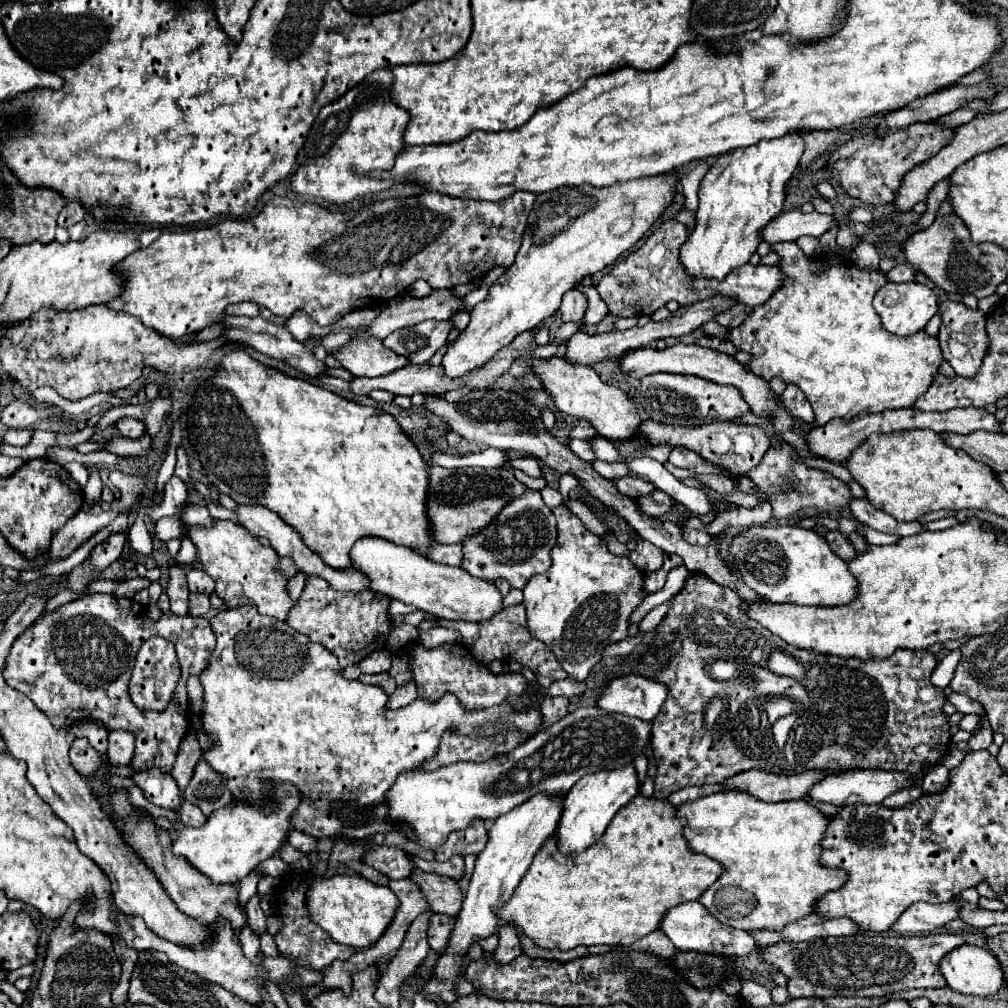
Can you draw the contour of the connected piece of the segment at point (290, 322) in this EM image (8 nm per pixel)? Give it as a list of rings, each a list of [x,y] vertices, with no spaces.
[[[296,311],[290,319],[286,319],[284,325],[292,333],[292,337],[298,341],[306,341],[310,337],[324,337],[324,335],[340,331],[340,327],[342,327],[340,321],[330,327],[320,327],[318,323],[312,323],[312,319],[306,315],[306,311]]]

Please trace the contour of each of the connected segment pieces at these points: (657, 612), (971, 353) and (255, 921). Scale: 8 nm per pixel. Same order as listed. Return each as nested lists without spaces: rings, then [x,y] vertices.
[[[667,601],[652,609],[638,624],[639,633],[646,634],[654,630],[657,627],[657,625],[661,622],[661,620],[665,617],[669,607],[670,602]]]
[[[944,301],[938,305],[938,311],[942,313],[942,325],[940,325],[940,349],[944,359],[952,365],[956,375],[972,379],[978,373],[978,367],[982,365],[982,359],[988,351],[988,335],[986,335],[986,319],[982,311],[972,311],[964,303]]]
[[[258,895],[248,901],[248,923],[256,935],[262,935],[266,931],[266,915],[260,909],[260,897]]]

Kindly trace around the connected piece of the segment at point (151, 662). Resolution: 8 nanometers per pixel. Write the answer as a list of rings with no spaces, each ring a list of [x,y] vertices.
[[[150,637],[136,655],[136,667],[130,679],[130,699],[138,709],[166,709],[174,699],[174,689],[180,679],[180,663],[174,643],[162,637]]]

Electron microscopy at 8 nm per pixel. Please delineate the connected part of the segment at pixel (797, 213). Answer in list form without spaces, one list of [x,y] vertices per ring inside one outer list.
[[[800,209],[780,213],[776,219],[766,225],[766,231],[762,231],[764,241],[768,243],[780,243],[780,241],[796,241],[802,235],[822,237],[826,231],[838,227],[840,221],[834,215],[822,215],[818,211],[802,213]]]

